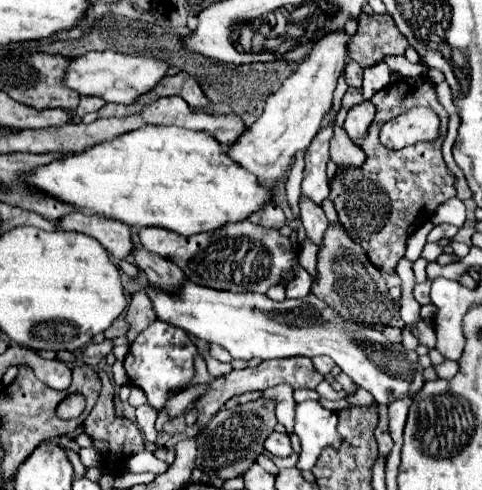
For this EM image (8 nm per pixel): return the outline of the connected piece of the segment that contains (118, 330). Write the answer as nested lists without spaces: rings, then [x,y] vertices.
[[[119,317],[119,321],[115,321],[115,323],[105,331],[105,337],[113,339],[113,337],[119,337],[119,335],[125,335],[127,331],[129,331],[129,323],[127,323],[123,317]]]

